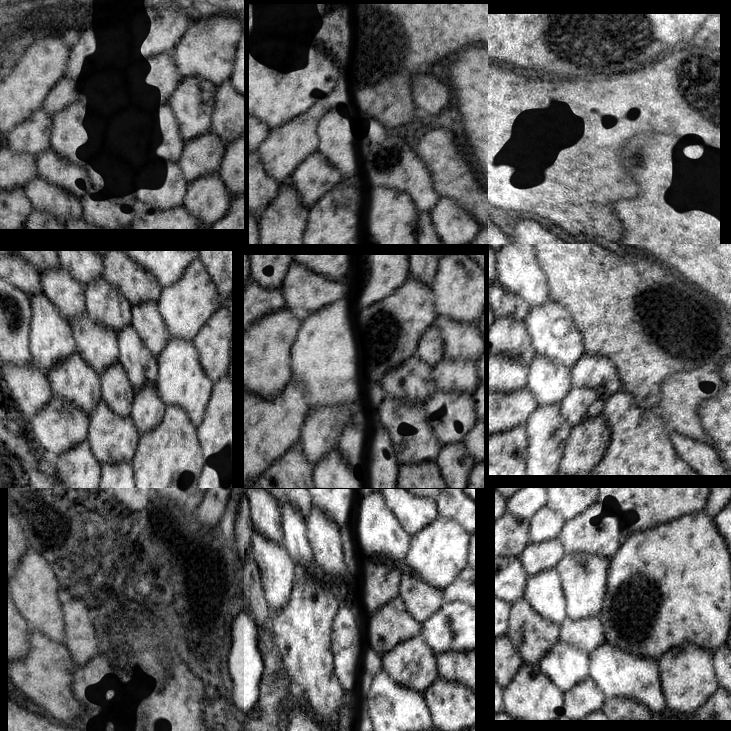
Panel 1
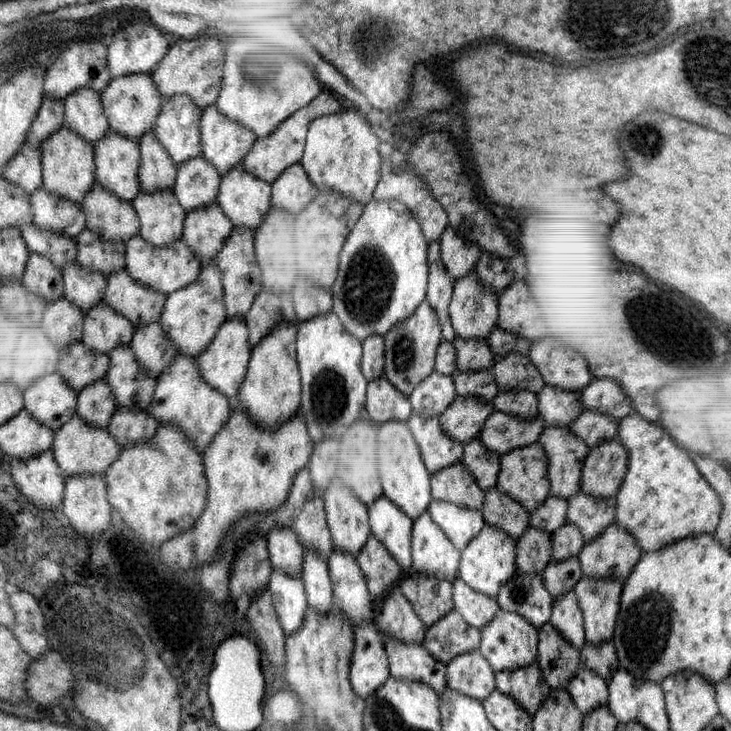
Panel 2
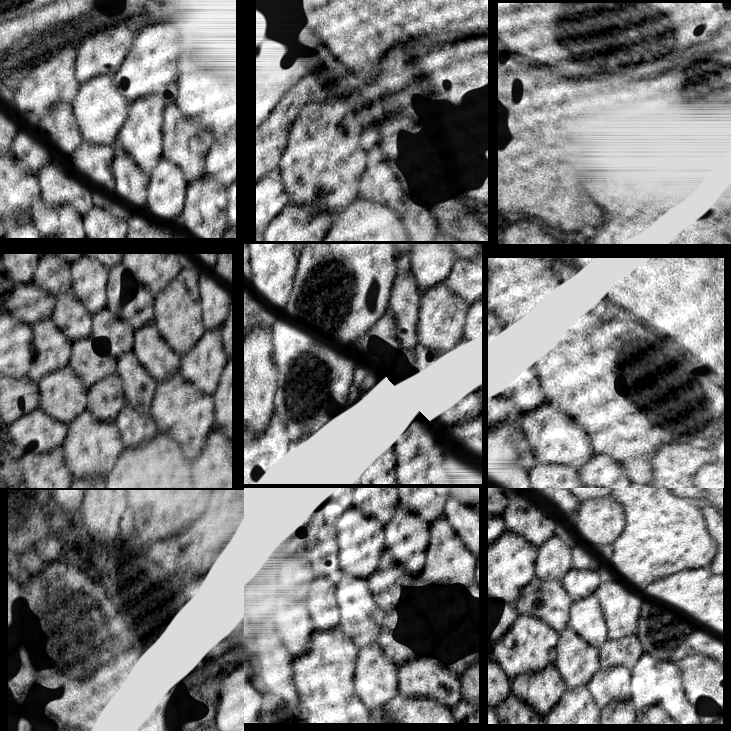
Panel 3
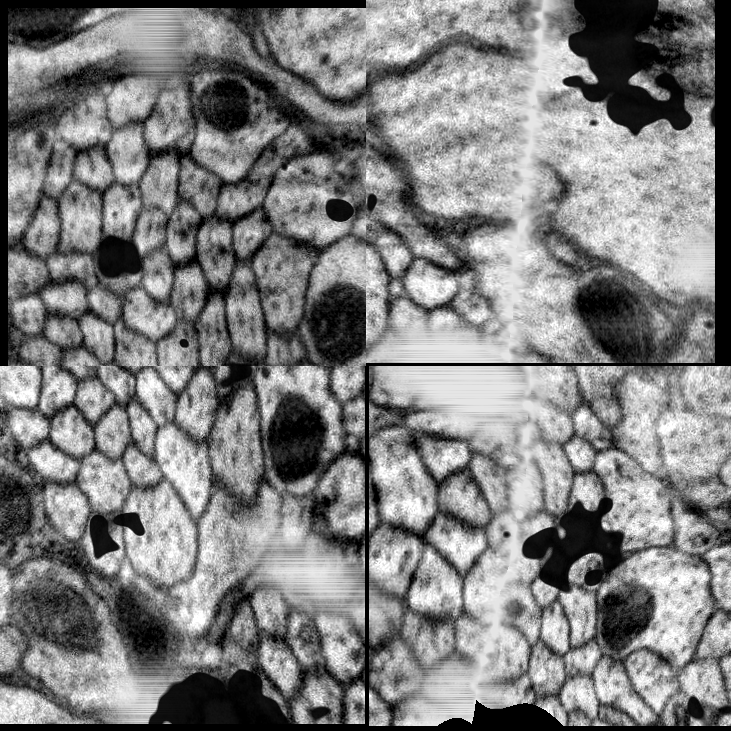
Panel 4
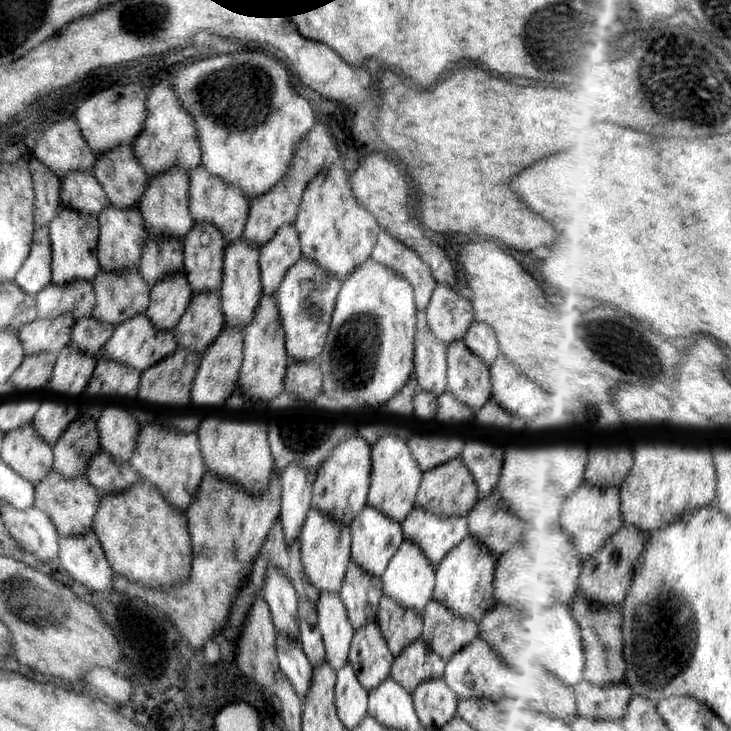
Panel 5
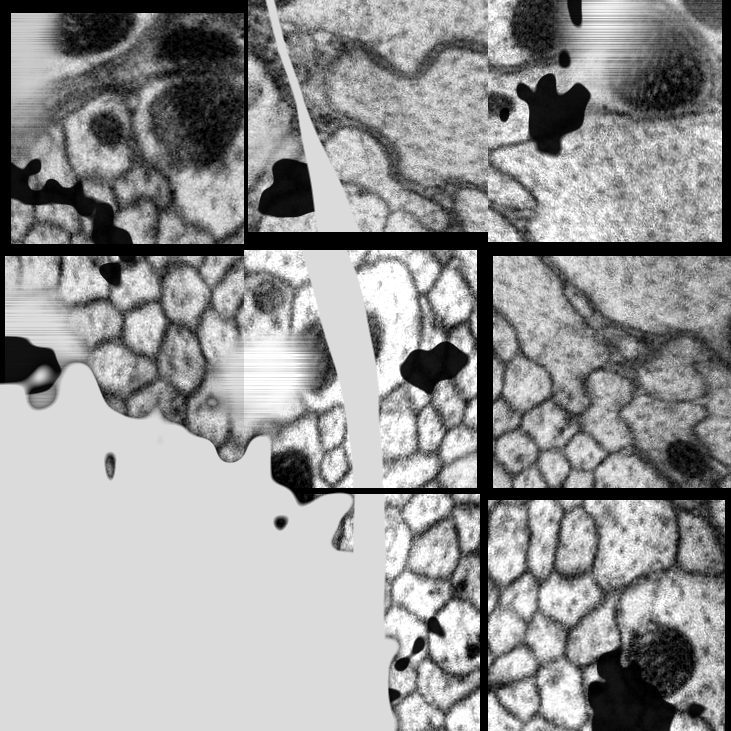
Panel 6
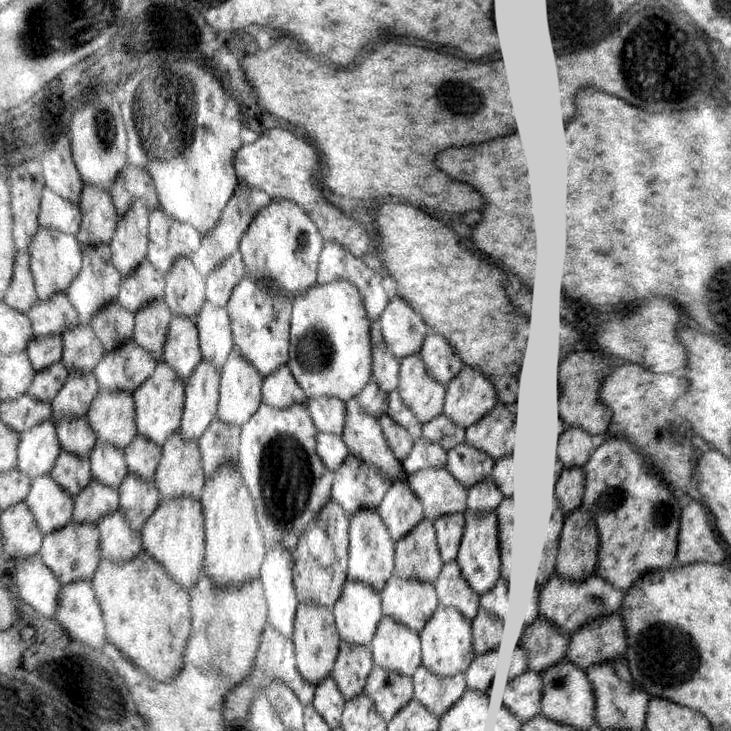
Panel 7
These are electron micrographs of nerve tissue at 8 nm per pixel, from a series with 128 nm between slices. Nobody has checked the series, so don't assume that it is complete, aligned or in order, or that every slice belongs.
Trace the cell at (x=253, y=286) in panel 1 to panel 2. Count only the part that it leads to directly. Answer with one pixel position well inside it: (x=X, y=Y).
(x=270, y=307)

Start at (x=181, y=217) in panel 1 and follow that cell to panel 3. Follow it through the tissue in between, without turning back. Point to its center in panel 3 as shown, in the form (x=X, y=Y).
(x=156, y=265)

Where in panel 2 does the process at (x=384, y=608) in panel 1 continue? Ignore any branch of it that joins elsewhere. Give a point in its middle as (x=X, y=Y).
(x=450, y=636)

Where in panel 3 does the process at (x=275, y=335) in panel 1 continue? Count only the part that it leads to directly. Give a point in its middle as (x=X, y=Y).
(x=248, y=390)

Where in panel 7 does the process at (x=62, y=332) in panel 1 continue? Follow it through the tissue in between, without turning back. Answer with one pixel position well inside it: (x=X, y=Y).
(x=42, y=450)

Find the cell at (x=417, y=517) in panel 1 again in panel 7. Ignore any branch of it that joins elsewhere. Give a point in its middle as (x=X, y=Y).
(x=414, y=603)

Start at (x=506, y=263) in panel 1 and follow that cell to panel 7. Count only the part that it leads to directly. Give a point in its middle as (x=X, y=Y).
(x=470, y=397)

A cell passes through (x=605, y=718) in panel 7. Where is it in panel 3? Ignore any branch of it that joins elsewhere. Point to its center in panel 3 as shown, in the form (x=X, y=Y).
(x=623, y=600)

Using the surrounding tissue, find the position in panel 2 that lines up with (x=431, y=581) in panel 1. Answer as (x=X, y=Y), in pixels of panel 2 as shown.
(x=484, y=578)

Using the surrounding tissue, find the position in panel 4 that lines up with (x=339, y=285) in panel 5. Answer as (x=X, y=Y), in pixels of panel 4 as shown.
(x=309, y=273)

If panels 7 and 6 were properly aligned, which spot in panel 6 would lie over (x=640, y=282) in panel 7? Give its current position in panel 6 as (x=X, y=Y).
(x=644, y=311)

